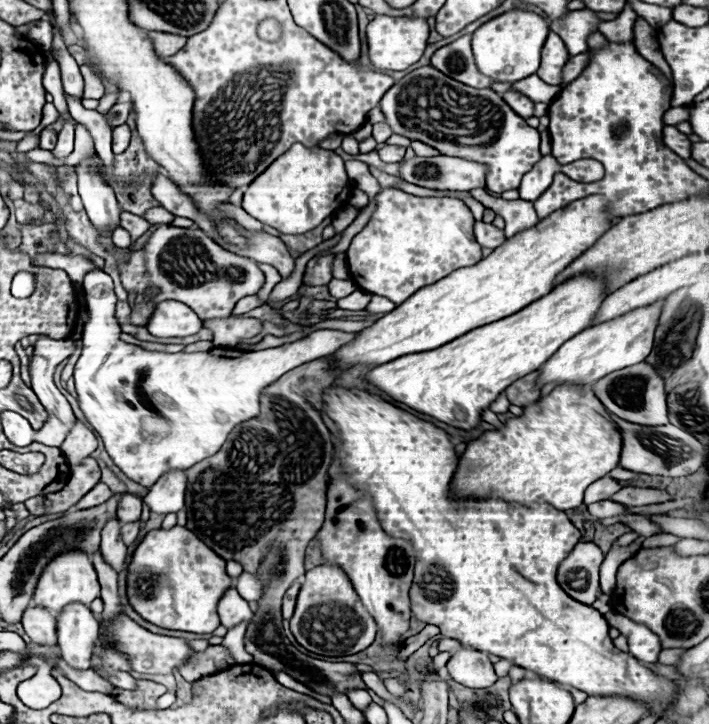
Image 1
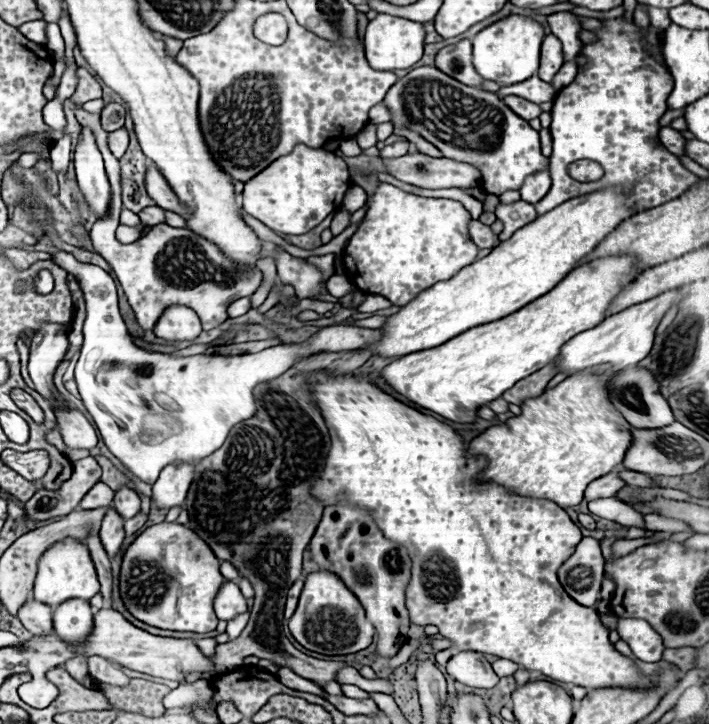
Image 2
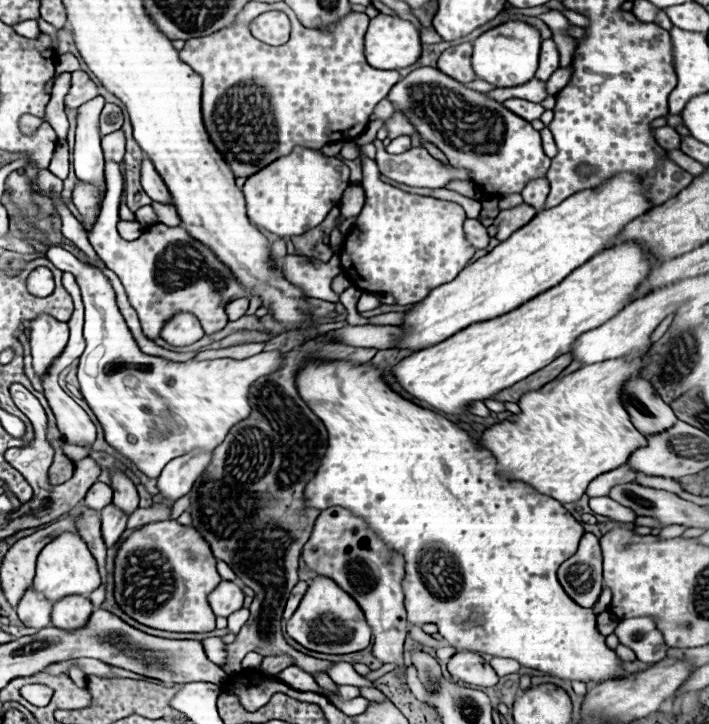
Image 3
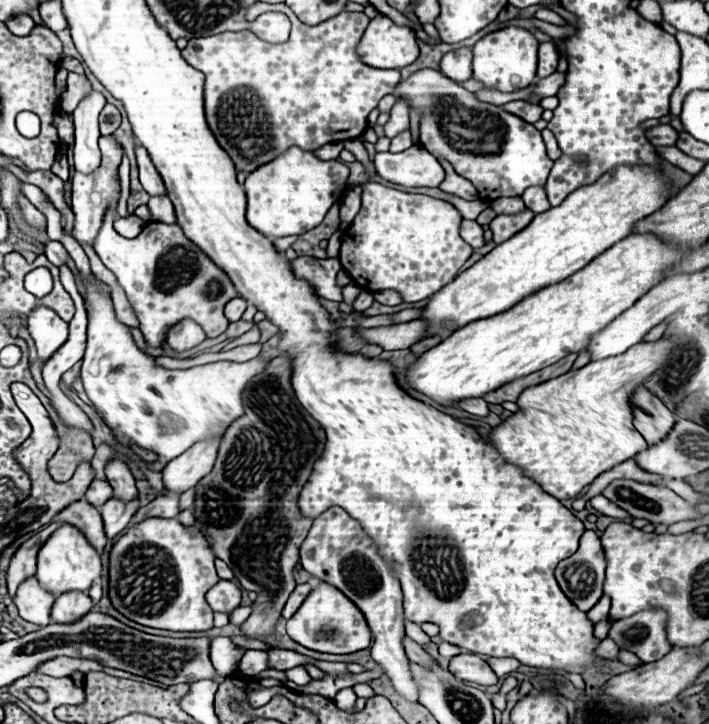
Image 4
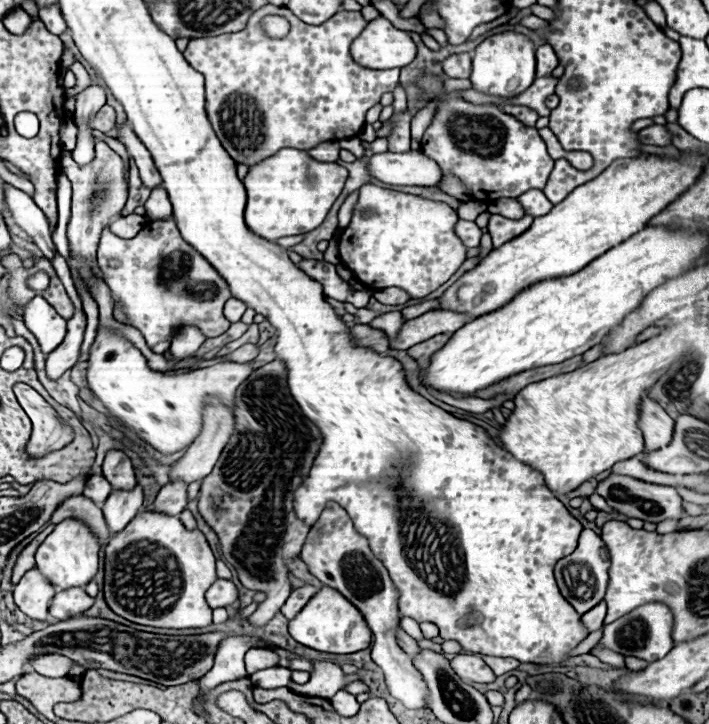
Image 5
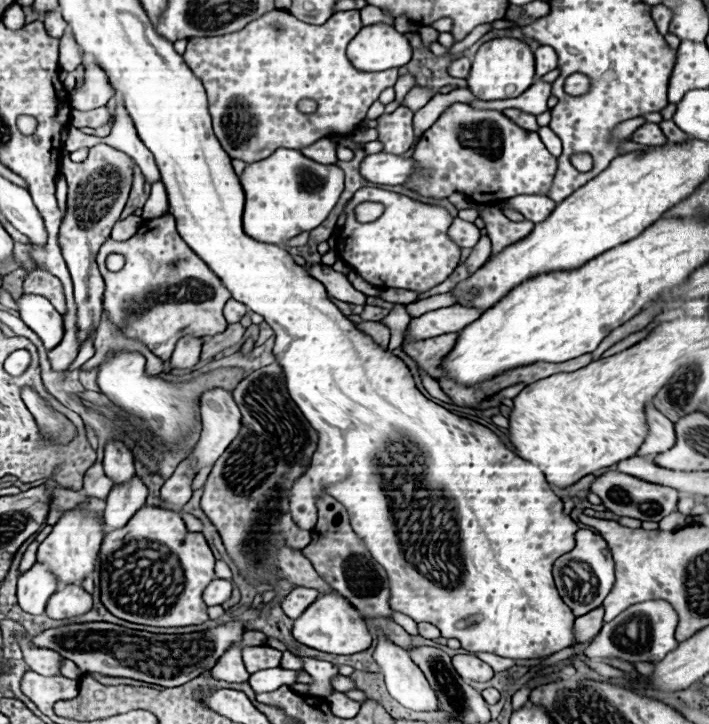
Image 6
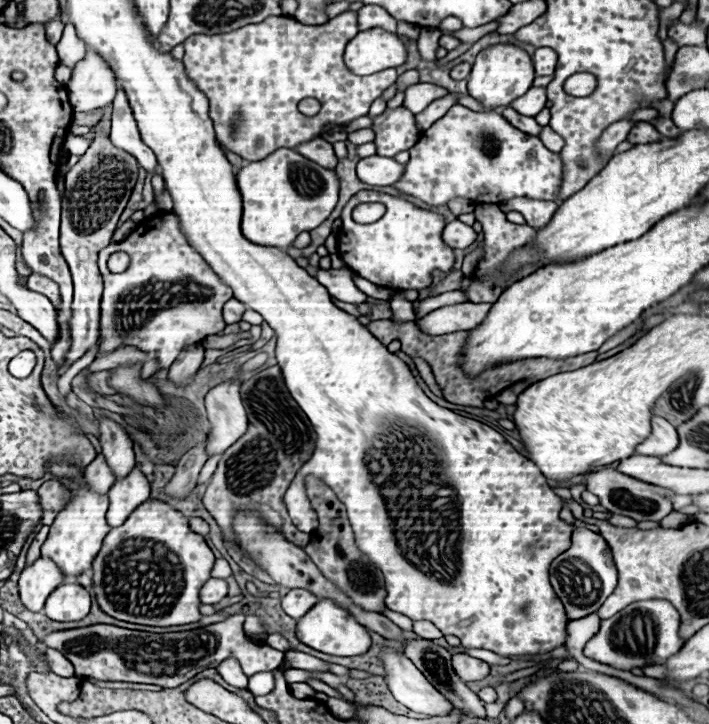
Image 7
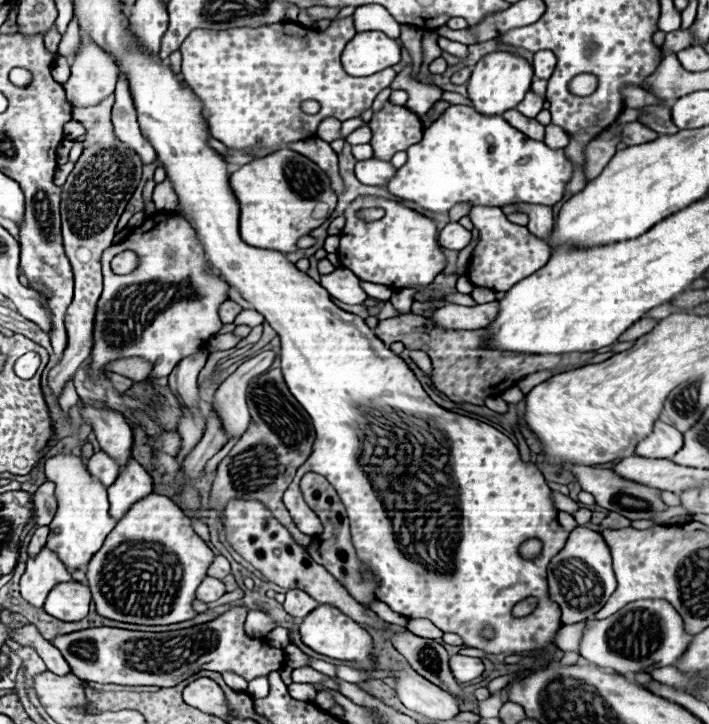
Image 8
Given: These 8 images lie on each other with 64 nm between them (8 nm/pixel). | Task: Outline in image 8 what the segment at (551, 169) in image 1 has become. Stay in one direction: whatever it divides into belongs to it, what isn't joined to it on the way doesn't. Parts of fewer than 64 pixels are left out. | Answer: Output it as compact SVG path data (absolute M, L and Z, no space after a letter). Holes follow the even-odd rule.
M514 204L520 210L524 210L524 214L528 214L528 230L538 236L538 238L546 238L552 230L554 224L554 212L552 206L544 206L544 204Z

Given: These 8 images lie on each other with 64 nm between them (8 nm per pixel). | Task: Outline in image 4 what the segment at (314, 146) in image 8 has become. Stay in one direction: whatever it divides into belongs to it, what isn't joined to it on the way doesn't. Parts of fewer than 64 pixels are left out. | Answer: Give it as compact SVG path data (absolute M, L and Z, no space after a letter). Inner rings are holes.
M342 142L328 143L314 151L314 154L321 160L336 160L344 149Z

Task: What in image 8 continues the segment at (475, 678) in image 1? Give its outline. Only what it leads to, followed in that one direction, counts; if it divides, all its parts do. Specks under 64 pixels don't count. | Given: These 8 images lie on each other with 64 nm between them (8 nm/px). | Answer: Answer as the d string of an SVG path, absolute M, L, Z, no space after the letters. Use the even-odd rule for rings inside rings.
M452 656L450 658L450 668L452 668L452 674L458 682L470 682L478 676L484 674L484 662L480 658L470 658L470 656Z

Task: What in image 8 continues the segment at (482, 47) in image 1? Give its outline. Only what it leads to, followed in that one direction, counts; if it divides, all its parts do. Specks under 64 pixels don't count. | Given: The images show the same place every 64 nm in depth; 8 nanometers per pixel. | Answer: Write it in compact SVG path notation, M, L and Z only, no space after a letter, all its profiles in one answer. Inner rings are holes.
M506 50L490 52L490 54L482 56L482 60L478 60L478 64L474 66L474 70L470 74L468 98L472 100L474 108L480 114L486 114L486 116L502 114L510 108L516 108L516 104L530 90L532 78L534 78L534 70L532 70L532 66L528 64L526 58L522 58L514 52L506 52Z

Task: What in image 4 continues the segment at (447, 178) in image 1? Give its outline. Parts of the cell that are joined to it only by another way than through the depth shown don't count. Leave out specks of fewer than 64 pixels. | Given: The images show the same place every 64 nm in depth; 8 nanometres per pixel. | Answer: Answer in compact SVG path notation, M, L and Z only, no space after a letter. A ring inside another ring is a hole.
M420 146L398 154L378 152L374 156L374 166L384 180L408 188L438 188L446 178L440 162Z

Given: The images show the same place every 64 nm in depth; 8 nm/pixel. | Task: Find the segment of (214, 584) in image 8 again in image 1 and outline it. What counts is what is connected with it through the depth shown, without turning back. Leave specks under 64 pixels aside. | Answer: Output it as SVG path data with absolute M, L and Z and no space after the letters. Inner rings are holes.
M236 588L226 590L226 594L218 602L218 614L220 614L222 626L228 630L242 624L242 622L250 622L254 616L248 602L236 592Z

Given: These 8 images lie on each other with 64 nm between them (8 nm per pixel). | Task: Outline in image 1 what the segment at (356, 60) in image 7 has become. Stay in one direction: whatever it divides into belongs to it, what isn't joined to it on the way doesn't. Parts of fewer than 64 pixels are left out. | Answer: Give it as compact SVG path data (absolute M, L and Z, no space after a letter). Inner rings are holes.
M378 14L368 24L368 30L366 30L368 56L370 56L372 64L380 70L406 70L408 66L416 64L422 58L424 48L428 44L428 36L430 36L430 26L428 26L426 18Z

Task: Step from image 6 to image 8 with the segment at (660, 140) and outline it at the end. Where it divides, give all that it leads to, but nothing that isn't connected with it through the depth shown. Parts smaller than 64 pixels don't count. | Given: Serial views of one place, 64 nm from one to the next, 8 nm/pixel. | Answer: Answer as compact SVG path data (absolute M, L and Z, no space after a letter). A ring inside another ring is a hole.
M628 122L622 128L622 142L626 146L636 146L636 144L646 144L656 140L656 132L652 132L650 128L644 128L644 124L640 122Z

